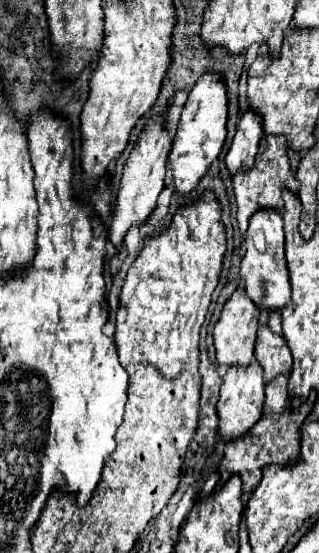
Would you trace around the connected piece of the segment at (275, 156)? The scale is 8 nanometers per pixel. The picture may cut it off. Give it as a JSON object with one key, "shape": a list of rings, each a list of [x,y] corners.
{"shape":[[[263,136],[259,142],[259,152],[255,156],[253,168],[245,172],[237,172],[233,176],[233,190],[235,190],[235,202],[237,202],[237,224],[241,232],[241,240],[245,240],[249,220],[259,210],[283,210],[283,192],[289,190],[297,194],[299,182],[295,180],[289,160],[287,160],[287,144],[285,136]]]}

